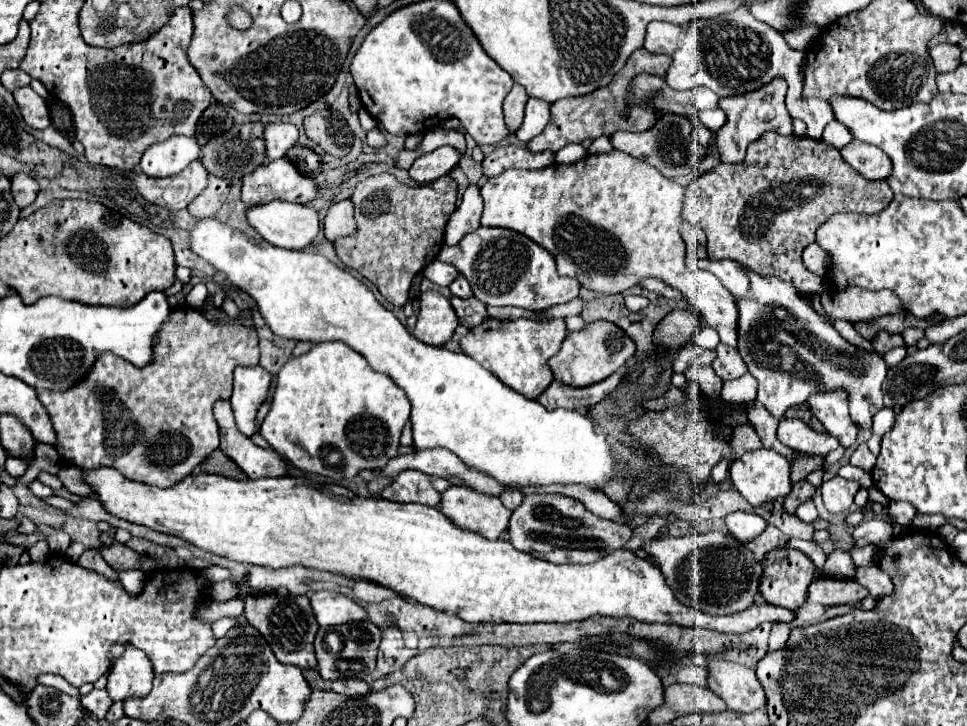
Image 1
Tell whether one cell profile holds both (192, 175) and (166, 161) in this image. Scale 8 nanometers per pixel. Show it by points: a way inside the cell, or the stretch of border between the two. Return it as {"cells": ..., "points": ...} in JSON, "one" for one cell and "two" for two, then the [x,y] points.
{"cells":"two","points":[[137,170],[151,178],[166,178],[184,170],[190,164],[190,161],[200,159]]}

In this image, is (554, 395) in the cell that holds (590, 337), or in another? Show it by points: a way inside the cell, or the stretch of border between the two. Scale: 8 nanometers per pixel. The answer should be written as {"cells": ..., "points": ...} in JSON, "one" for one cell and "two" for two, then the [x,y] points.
{"cells":"two","points":[[554,381],[565,384],[565,386],[572,386],[573,388],[587,388],[587,386],[602,382],[605,378],[609,378],[611,374],[616,372]]}

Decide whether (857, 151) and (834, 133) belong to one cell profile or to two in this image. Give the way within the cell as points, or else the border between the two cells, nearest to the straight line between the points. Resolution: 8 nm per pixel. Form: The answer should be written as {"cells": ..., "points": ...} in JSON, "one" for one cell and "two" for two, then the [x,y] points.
{"cells":"two","points":[[840,151],[841,148],[844,148],[847,144],[849,144],[849,142],[852,142],[854,139]]}

